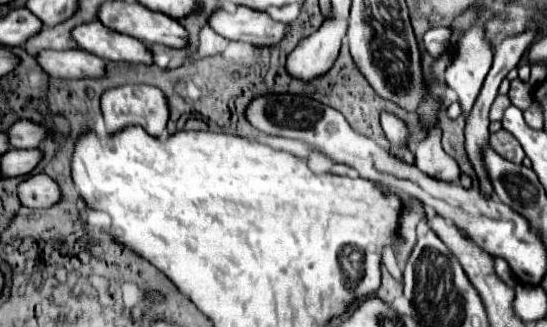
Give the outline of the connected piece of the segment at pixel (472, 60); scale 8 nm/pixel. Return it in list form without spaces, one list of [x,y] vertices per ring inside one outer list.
[[[478,23],[478,27],[458,43],[458,55],[454,57],[450,71],[446,71],[446,85],[458,95],[456,101],[462,107],[462,117],[470,115],[492,63],[490,47],[478,39],[480,27],[482,23]]]

